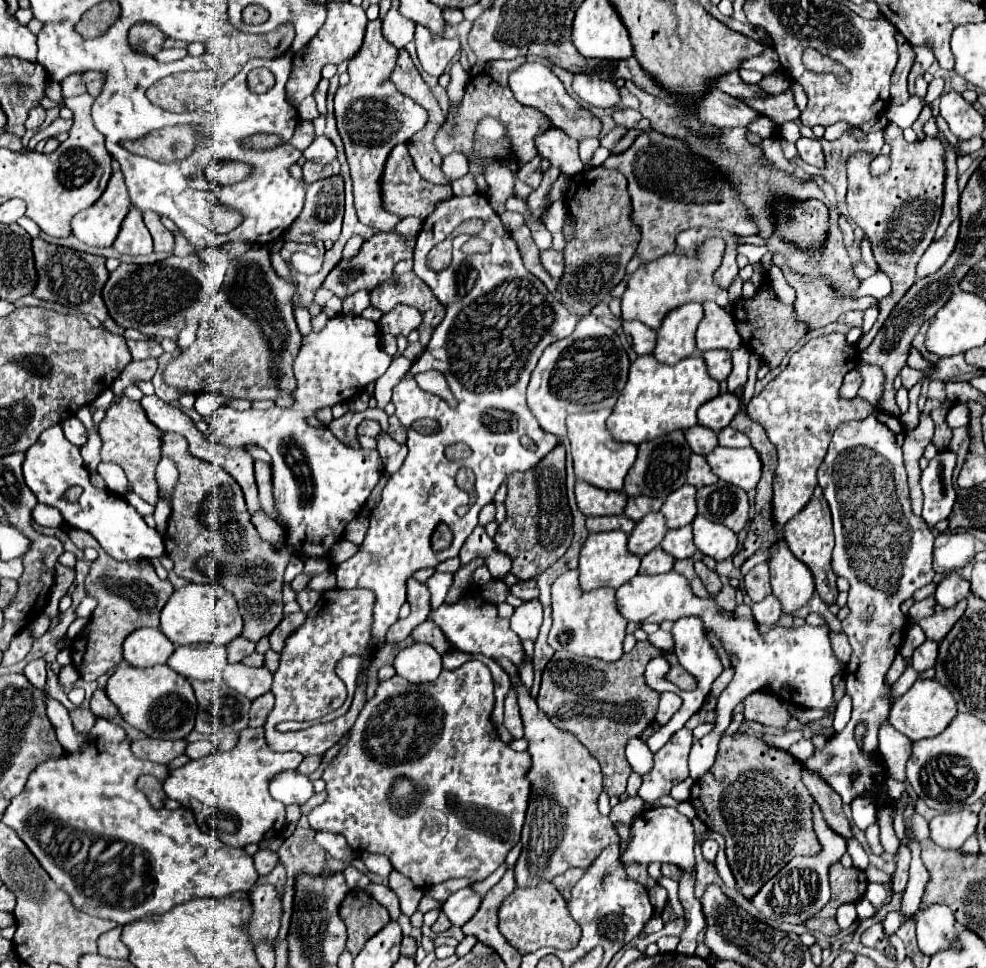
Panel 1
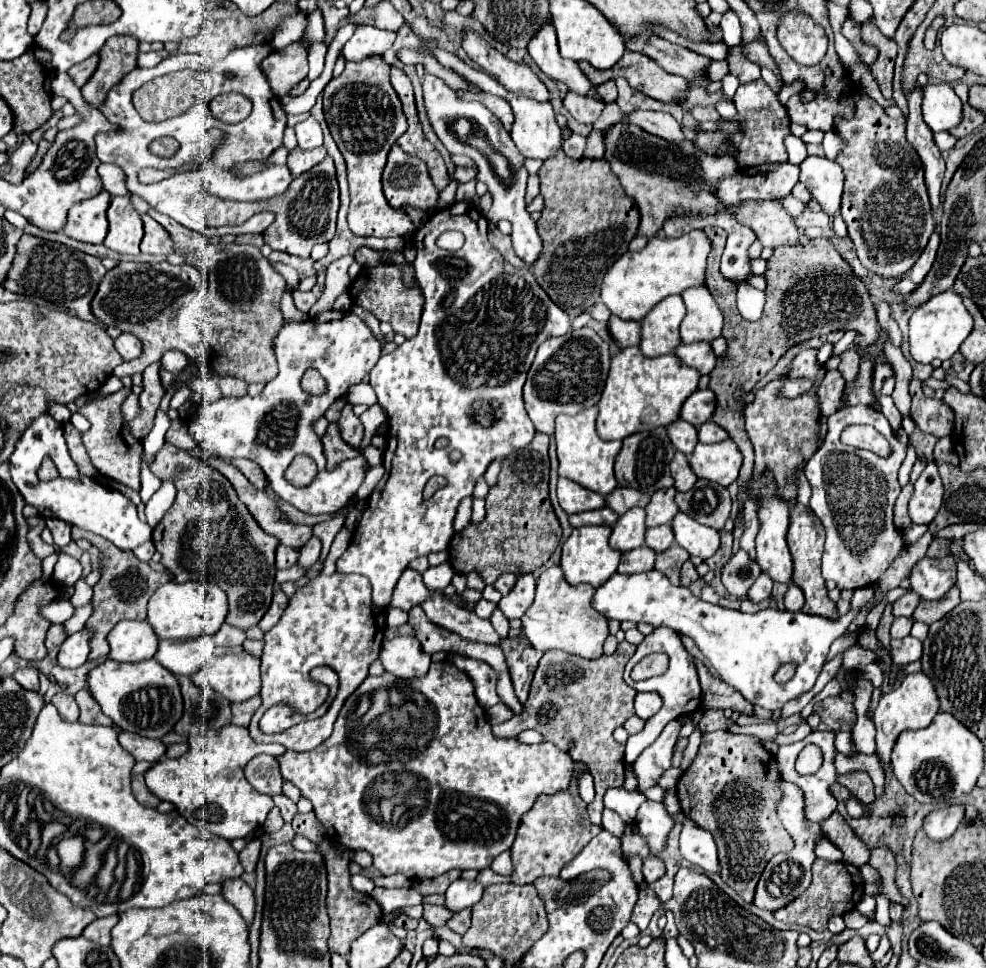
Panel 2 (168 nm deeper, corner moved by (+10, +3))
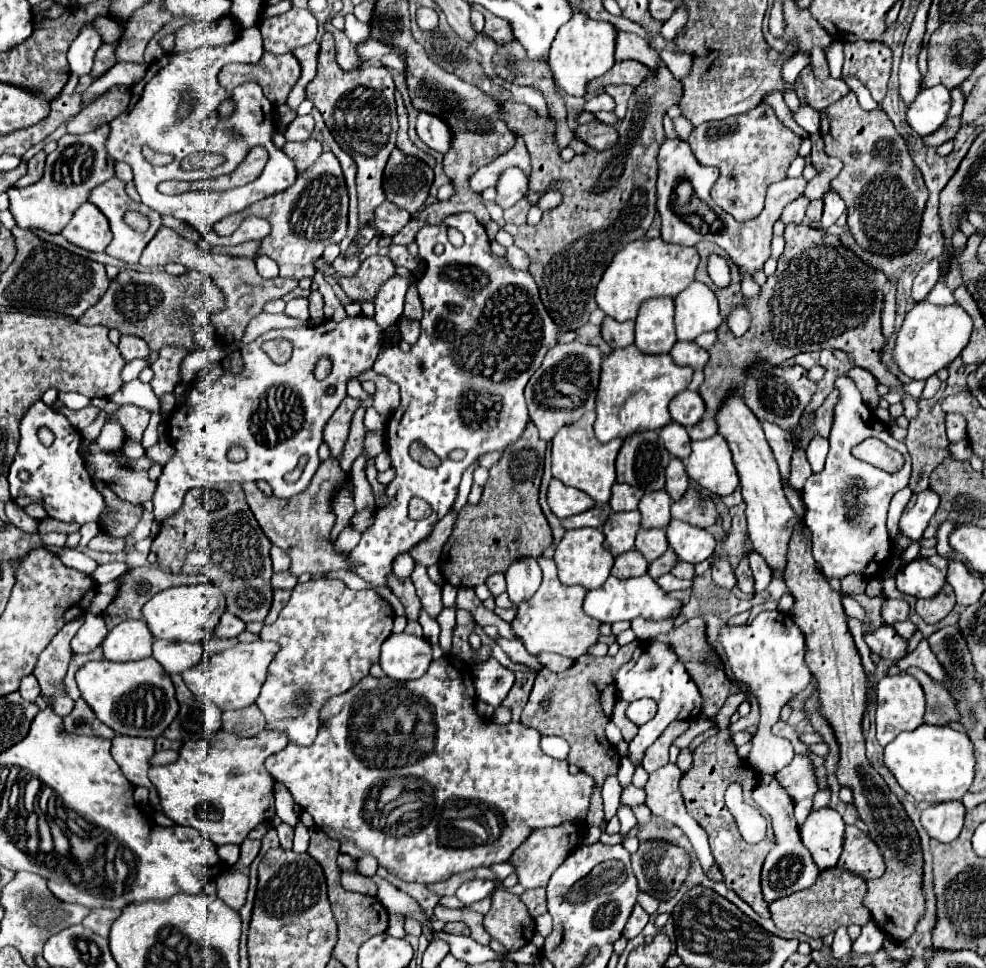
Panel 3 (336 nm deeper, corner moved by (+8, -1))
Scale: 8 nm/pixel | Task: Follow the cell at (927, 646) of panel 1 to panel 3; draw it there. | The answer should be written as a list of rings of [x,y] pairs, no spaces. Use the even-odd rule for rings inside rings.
[[[880,626],[874,634],[868,634],[864,640],[874,654],[892,662],[898,662],[908,654],[908,640],[898,636],[892,626]]]

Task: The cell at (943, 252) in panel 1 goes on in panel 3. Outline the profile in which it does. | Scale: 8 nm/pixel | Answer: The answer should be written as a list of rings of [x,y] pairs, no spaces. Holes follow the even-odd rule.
[[[940,258],[930,260],[914,278],[914,286],[912,286],[912,298],[916,302],[924,300],[928,296],[928,292],[934,288],[934,284],[940,278]]]

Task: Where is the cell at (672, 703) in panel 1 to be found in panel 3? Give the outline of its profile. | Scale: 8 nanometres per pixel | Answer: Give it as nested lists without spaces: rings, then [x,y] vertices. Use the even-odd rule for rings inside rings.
[[[640,698],[640,700],[636,700],[636,702],[632,702],[632,704],[628,706],[626,716],[628,716],[636,726],[642,726],[642,724],[646,724],[648,720],[652,720],[652,718],[656,716],[656,710],[658,710],[658,706],[656,706],[654,700],[650,700],[650,698]]]

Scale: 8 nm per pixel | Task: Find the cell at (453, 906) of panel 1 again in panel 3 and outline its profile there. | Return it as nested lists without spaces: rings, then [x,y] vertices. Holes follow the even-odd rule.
[[[470,880],[470,882],[464,882],[464,884],[456,890],[456,898],[458,898],[464,906],[470,906],[470,904],[474,904],[474,902],[484,900],[494,888],[496,888],[496,886],[494,886],[492,880]]]

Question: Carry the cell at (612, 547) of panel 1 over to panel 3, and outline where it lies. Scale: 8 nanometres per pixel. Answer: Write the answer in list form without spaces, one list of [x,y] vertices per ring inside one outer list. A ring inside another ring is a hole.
[[[578,528],[578,530],[566,530],[562,542],[556,546],[554,562],[558,566],[558,578],[564,584],[580,584],[586,590],[600,588],[606,578],[610,576],[610,570],[614,566],[614,556],[602,546],[604,534],[600,528]]]

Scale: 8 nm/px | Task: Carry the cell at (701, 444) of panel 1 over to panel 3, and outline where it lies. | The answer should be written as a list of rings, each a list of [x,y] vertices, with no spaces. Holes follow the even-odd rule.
[[[670,422],[670,424],[664,426],[658,434],[660,434],[660,438],[662,438],[666,450],[668,450],[672,456],[676,456],[676,458],[680,458],[680,460],[686,460],[686,458],[690,456],[690,442],[692,442],[692,440],[690,440],[690,436],[688,436],[688,430],[686,430],[682,424]]]

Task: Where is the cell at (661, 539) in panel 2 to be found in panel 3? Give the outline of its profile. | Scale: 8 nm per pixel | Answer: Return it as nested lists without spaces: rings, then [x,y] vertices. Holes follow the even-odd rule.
[[[640,530],[636,536],[636,550],[642,552],[642,556],[652,562],[660,558],[668,550],[668,540],[664,530]]]

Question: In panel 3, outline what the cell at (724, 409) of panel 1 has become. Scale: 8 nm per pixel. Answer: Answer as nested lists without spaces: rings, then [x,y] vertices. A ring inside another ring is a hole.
[[[686,390],[686,392],[678,394],[678,396],[670,402],[672,420],[676,420],[678,424],[682,424],[682,426],[686,426],[686,428],[696,426],[696,424],[704,418],[704,412],[706,412],[704,400],[700,398],[698,392],[692,392],[692,390]]]

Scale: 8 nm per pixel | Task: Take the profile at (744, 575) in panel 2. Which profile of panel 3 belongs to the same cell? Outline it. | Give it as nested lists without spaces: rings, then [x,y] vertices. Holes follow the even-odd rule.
[[[718,558],[718,560],[712,562],[712,580],[716,584],[720,584],[722,588],[728,588],[728,590],[732,590],[732,588],[738,586],[734,568],[726,560],[722,560],[722,558]]]

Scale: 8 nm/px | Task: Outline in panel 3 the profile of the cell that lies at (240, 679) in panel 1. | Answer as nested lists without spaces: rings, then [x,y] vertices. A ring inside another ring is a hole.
[[[256,640],[252,644],[238,644],[212,658],[204,658],[198,666],[194,666],[192,670],[186,670],[182,678],[186,686],[192,690],[192,694],[200,698],[200,702],[214,702],[216,706],[220,706],[220,710],[246,708],[256,702],[260,688],[266,680],[266,668],[272,662],[274,654],[276,654],[274,642]]]

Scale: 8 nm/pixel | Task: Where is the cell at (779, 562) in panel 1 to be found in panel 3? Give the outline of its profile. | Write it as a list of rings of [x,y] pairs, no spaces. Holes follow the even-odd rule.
[[[738,394],[728,398],[728,402],[724,402],[722,410],[718,410],[714,420],[718,422],[720,434],[726,438],[726,442],[732,450],[732,456],[734,456],[734,464],[736,464],[736,470],[740,476],[742,498],[746,502],[748,534],[754,544],[754,550],[766,560],[766,564],[774,572],[782,572],[788,562],[786,554],[788,554],[788,542],[792,536],[792,528],[800,520],[784,496],[778,464],[774,460],[772,448],[768,446],[768,442],[764,438],[762,424],[754,418],[752,410],[748,410],[744,400],[738,398]]]

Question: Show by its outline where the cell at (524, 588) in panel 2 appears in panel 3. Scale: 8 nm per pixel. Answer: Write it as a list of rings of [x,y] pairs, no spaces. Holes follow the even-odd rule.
[[[522,558],[520,562],[514,562],[508,572],[506,572],[506,582],[508,582],[508,596],[518,608],[522,602],[526,602],[540,586],[542,582],[542,570],[536,560],[532,558]]]

